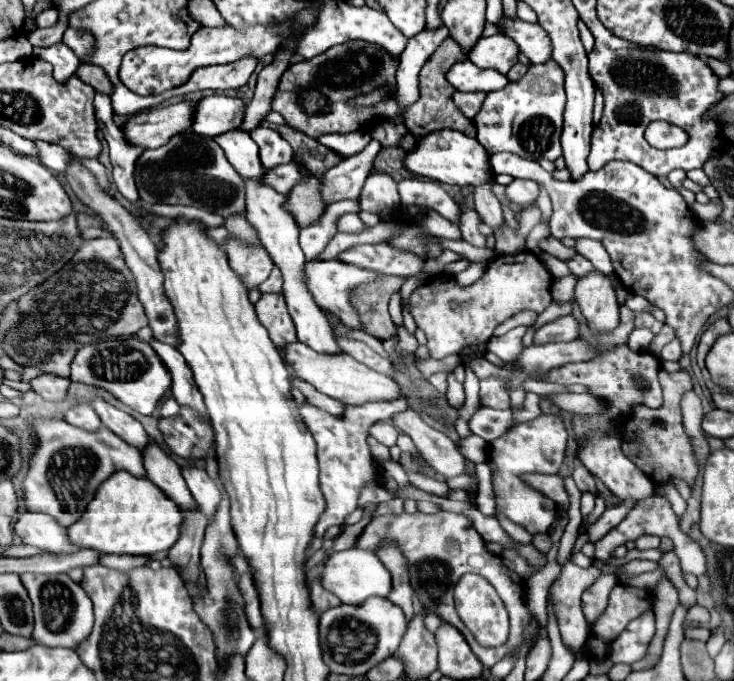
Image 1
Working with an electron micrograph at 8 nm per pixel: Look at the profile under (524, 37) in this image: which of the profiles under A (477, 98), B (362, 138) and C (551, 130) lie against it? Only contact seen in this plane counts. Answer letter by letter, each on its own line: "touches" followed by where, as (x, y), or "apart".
A: apart
B: apart
C: touches (540, 63)

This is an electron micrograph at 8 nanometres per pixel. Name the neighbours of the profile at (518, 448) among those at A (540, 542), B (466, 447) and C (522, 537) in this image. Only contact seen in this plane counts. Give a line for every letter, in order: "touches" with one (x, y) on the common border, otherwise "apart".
A: touches (540, 533)
B: touches (487, 450)
C: touches (516, 523)

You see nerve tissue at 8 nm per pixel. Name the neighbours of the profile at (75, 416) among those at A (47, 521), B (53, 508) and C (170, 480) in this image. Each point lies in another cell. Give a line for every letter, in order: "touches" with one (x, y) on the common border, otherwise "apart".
A: apart
B: touches (81, 428)
C: apart

